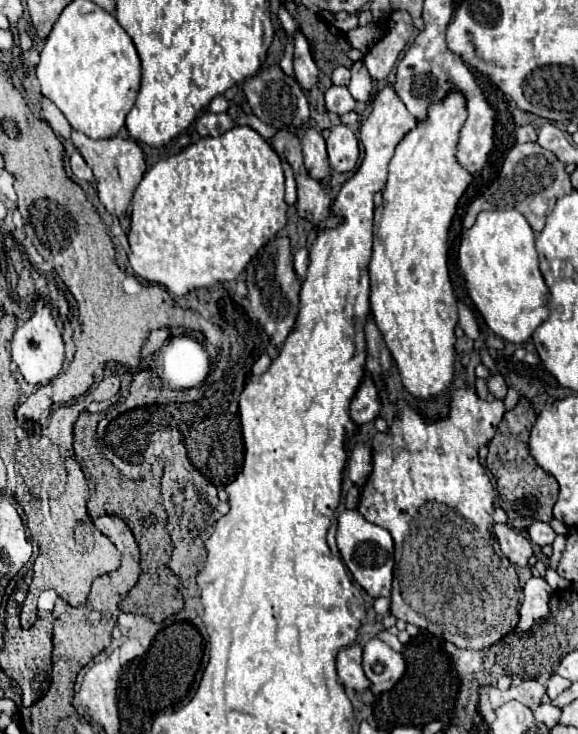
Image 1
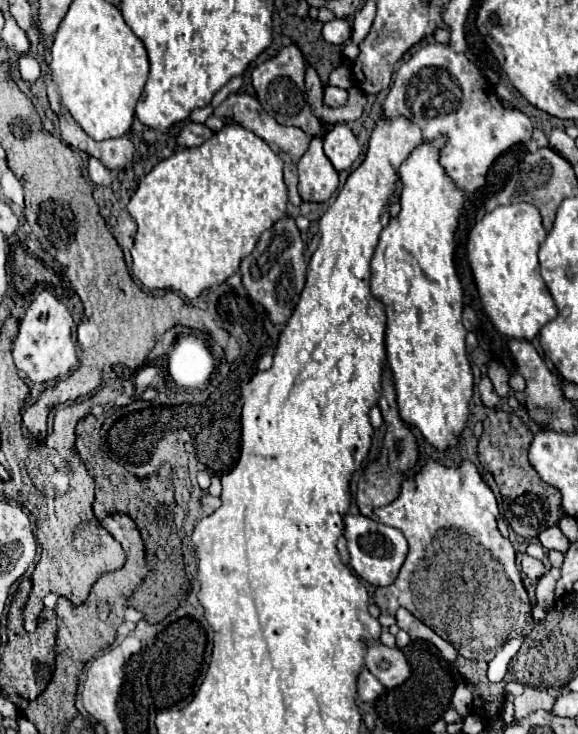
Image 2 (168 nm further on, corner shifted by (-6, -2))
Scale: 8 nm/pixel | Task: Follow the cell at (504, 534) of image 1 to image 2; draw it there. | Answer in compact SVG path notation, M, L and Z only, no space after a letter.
M524 555L524 559L522 559L522 571L524 571L530 579L540 579L540 577L544 575L544 565L542 565L542 561Z

